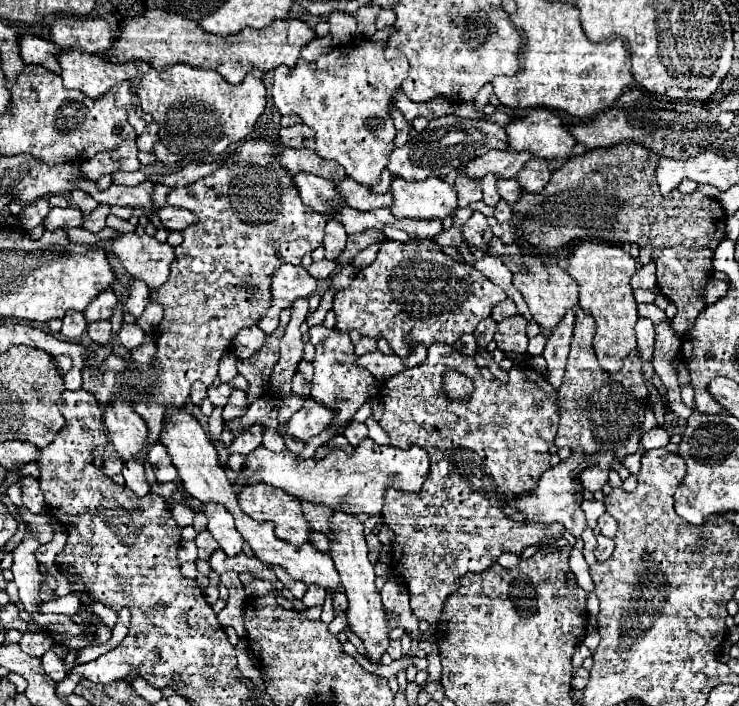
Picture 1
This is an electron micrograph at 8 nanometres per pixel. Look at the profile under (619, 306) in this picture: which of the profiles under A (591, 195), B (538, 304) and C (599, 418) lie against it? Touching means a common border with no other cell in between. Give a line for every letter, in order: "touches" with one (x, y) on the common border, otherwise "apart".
A: touches (598, 240)
B: touches (576, 283)
C: touches (593, 347)

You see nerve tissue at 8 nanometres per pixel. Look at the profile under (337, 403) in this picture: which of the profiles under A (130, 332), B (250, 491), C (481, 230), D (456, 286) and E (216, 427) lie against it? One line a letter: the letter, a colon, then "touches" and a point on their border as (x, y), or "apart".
A: apart
B: apart
C: apart
D: touches (340, 330)
E: apart

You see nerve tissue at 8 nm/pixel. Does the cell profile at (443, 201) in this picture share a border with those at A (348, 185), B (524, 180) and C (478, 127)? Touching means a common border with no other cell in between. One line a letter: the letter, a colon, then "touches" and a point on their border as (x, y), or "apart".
A: touches (392, 198)
B: apart
C: touches (417, 180)

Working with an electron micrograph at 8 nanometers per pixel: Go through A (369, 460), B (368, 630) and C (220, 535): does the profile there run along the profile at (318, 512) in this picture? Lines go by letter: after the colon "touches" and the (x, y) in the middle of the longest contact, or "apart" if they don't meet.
A: touches (319, 504)
B: touches (331, 527)
C: apart

